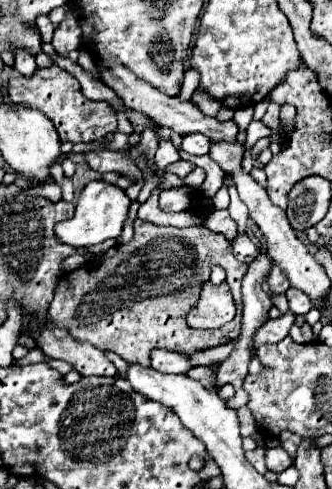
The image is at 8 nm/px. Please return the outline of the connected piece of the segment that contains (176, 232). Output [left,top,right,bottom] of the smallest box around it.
[47,219,247,367]

